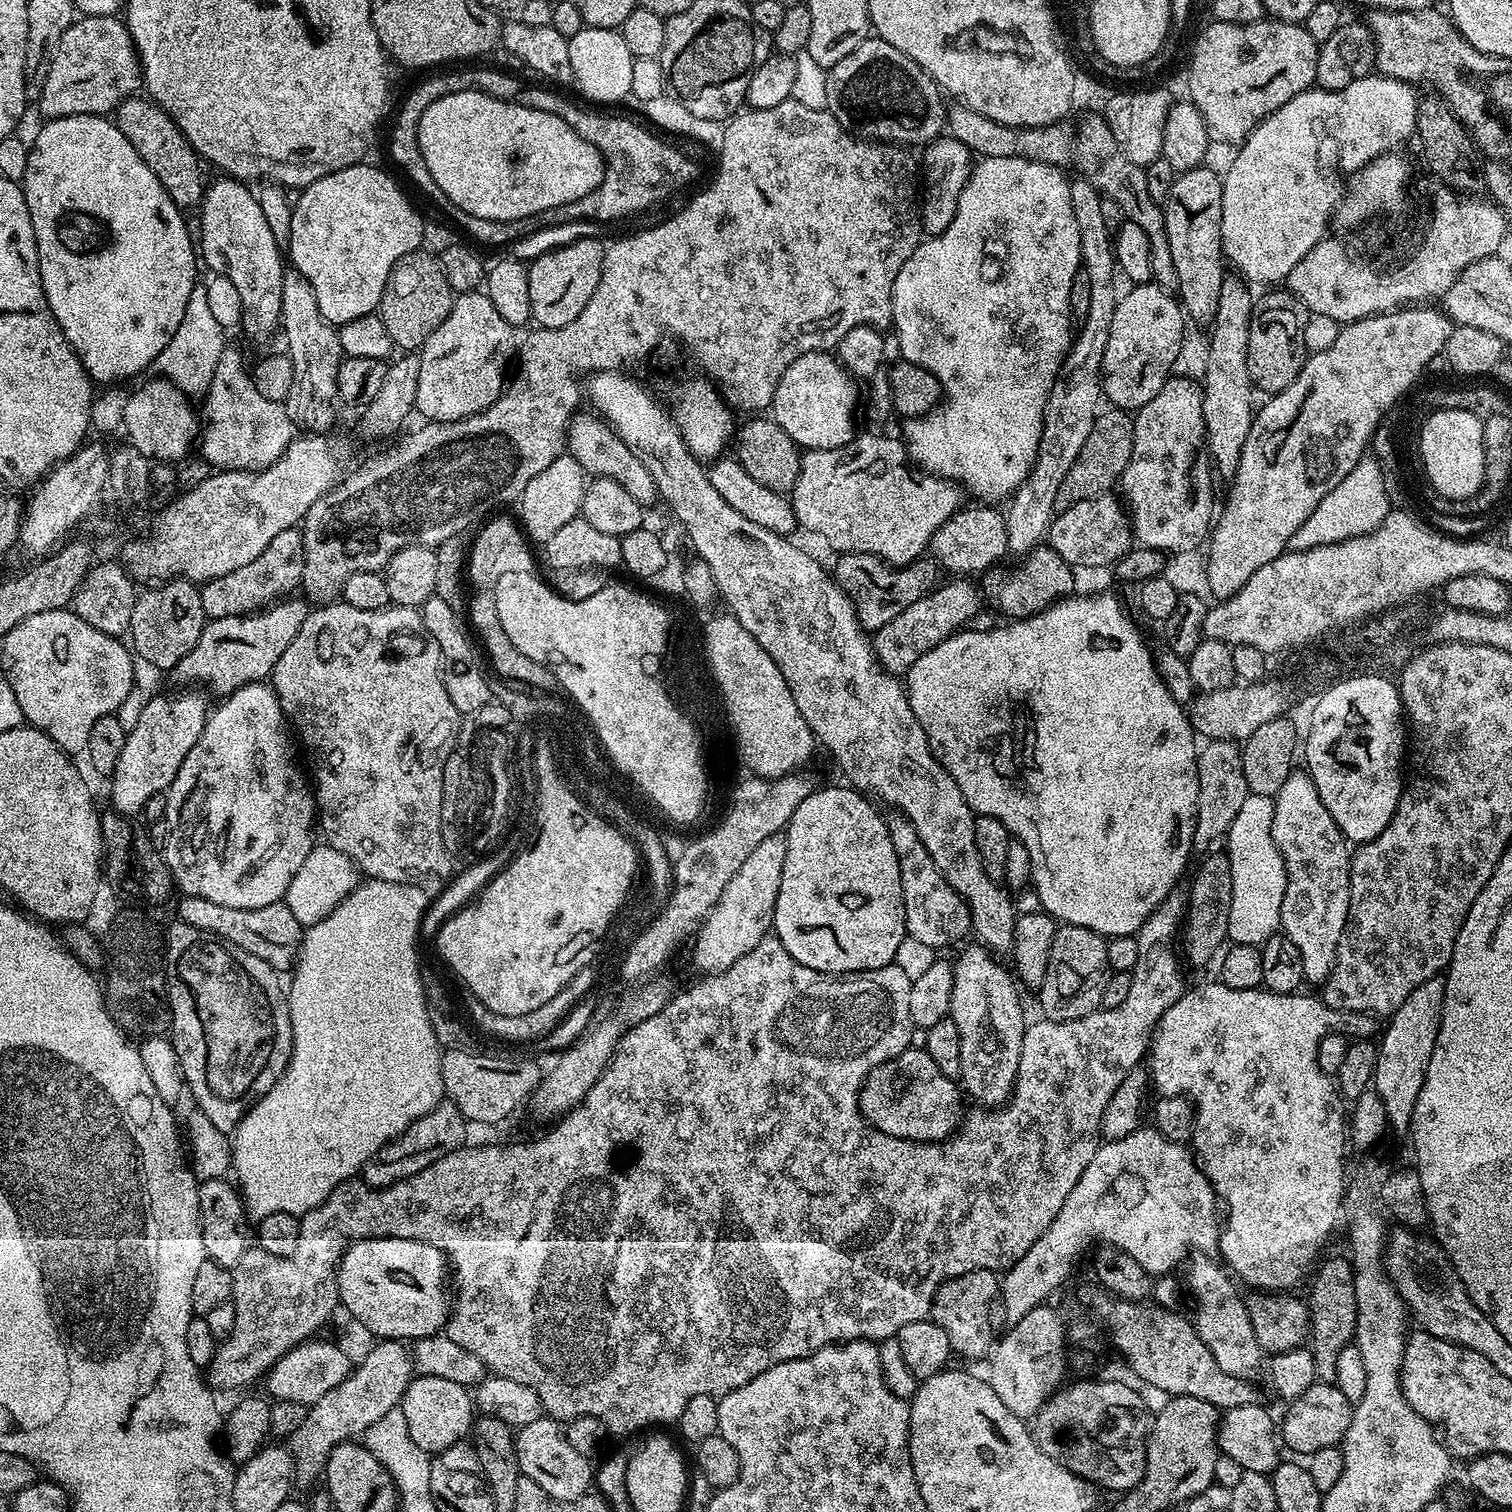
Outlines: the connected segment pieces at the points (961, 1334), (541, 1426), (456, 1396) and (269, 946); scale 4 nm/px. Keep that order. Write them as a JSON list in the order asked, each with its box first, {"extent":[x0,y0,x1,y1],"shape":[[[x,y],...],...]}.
[{"extent":[930,1272,998,1360],"shape":[[[971,1272],[955,1276],[953,1280],[945,1280],[932,1297],[930,1319],[942,1330],[946,1330],[946,1338],[950,1338],[950,1346],[957,1357],[965,1356],[968,1360],[987,1357],[994,1344],[994,1305],[998,1300],[998,1276],[995,1272]]]},{"extent":[515,1414,594,1502],"shape":[[[547,1414],[540,1415],[534,1422],[527,1422],[515,1433],[518,1466],[523,1476],[534,1478],[542,1490],[553,1502],[557,1500],[573,1500],[584,1496],[594,1484],[594,1464],[587,1456],[578,1454],[574,1446],[570,1446],[568,1433],[561,1421],[552,1419]]]},{"extent":[400,1375,474,1454],"shape":[[[417,1375],[408,1383],[400,1407],[406,1414],[406,1426],[414,1446],[429,1454],[445,1452],[450,1446],[461,1443],[471,1433],[474,1423],[474,1400],[469,1389],[449,1379]]]},{"extent":[176,895,302,974],"shape":[[[181,895],[179,899],[176,912],[180,915],[181,922],[197,928],[200,931],[197,933],[211,934],[215,939],[234,942],[234,946],[242,946],[246,954],[262,958],[262,962],[281,974],[287,973],[295,965],[302,939],[302,925],[298,918],[294,918],[287,902],[257,908],[235,908],[210,902],[210,898]]]}]

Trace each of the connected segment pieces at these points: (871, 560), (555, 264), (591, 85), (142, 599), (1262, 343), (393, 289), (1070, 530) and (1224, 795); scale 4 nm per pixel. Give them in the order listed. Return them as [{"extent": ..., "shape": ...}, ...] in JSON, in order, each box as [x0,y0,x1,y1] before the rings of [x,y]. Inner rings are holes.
[{"extent":[834,552,938,630],"shape":[[[850,552],[839,557],[834,568],[834,579],[848,595],[860,627],[875,630],[886,626],[894,614],[902,614],[906,606],[918,602],[937,583],[938,565],[931,558],[921,558],[907,566],[889,566],[879,556],[867,556],[865,552]]]},{"extent":[528,236,605,328],"shape":[[[595,236],[584,237],[570,242],[528,264],[530,278],[530,310],[532,320],[541,328],[557,328],[574,322],[582,310],[586,310],[586,302],[590,302],[594,290],[598,290],[598,278],[602,278],[602,262],[604,261],[605,241]]]},{"extent":[568,26,634,104],"shape":[[[585,26],[578,30],[578,34],[568,37],[570,50],[570,66],[575,87],[580,87],[580,92],[588,100],[597,100],[600,104],[612,104],[615,100],[628,100],[630,96],[630,78],[634,71],[633,57],[626,46],[626,38],[622,38],[619,30],[614,28],[590,28]]]},{"extent":[130,578,206,670],"shape":[[[169,578],[137,595],[134,614],[130,618],[131,647],[135,655],[156,668],[171,670],[175,668],[198,642],[206,623],[202,610],[200,588],[191,580]],[[140,655],[140,656],[139,656]]]},{"extent":[1246,290,1310,394],"shape":[[[1268,290],[1252,305],[1250,314],[1250,342],[1246,349],[1246,366],[1257,389],[1267,394],[1286,390],[1302,370],[1310,348],[1304,345],[1304,327],[1310,321],[1308,307],[1294,293],[1287,290]]]},{"extent":[378,250,454,350],"shape":[[[425,250],[406,254],[394,266],[380,299],[378,315],[390,334],[393,345],[400,350],[419,350],[426,338],[442,326],[450,314],[454,293],[448,284],[439,259]]]},{"extent":[1047,495,1133,569],"shape":[[[1115,495],[1095,496],[1059,513],[1048,528],[1047,547],[1054,549],[1073,569],[1112,566],[1133,547],[1126,509]]]},{"extent":[1192,740,1250,849],"shape":[[[1209,740],[1199,749],[1196,758],[1198,770],[1198,802],[1196,803],[1196,832],[1192,836],[1197,849],[1227,833],[1242,802],[1250,795],[1242,774],[1240,748],[1231,740]],[[1205,747],[1205,748],[1204,748]]]}]

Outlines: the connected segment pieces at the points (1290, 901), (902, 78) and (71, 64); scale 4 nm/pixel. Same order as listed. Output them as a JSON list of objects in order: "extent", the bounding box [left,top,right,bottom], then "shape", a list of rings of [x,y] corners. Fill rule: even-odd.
[{"extent":[1272,770,1350,982],"shape":[[[1293,770],[1282,782],[1282,788],[1274,797],[1274,816],[1272,818],[1272,837],[1274,846],[1282,854],[1282,862],[1286,870],[1286,894],[1282,898],[1282,914],[1280,928],[1283,935],[1298,946],[1302,953],[1305,981],[1323,982],[1332,972],[1336,962],[1338,942],[1344,936],[1344,927],[1348,921],[1348,903],[1350,902],[1350,844],[1338,830],[1334,818],[1330,818],[1330,810],[1322,806],[1322,798],[1318,798],[1318,790],[1311,776],[1304,770]]]},{"extent":[825,38,946,146],"shape":[[[869,38],[860,43],[846,58],[827,69],[825,109],[846,131],[865,140],[901,146],[927,146],[933,140],[941,139],[946,128],[946,103],[941,89],[932,77],[923,72],[915,62],[906,58],[902,50],[894,50],[890,42]]]},{"extent":[38,15,142,120],"shape":[[[119,15],[86,16],[73,19],[62,38],[56,41],[48,62],[44,85],[38,97],[40,112],[48,120],[67,116],[102,116],[115,113],[116,107],[129,96],[137,95],[142,88],[140,55],[130,37],[128,29]]]}]

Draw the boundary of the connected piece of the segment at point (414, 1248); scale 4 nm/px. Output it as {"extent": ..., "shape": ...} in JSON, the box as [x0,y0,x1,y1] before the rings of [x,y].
{"extent":[336,1238,450,1342],"shape":[[[374,1238],[373,1240],[358,1240],[348,1246],[344,1257],[340,1259],[340,1267],[336,1269],[336,1288],[340,1291],[339,1303],[345,1304],[353,1317],[362,1322],[362,1326],[373,1332],[380,1340],[398,1340],[401,1342],[415,1342],[427,1336],[437,1335],[447,1325],[450,1315],[450,1296],[444,1293],[444,1279],[450,1276],[448,1257],[434,1246],[421,1240],[407,1240],[406,1238]]]}

